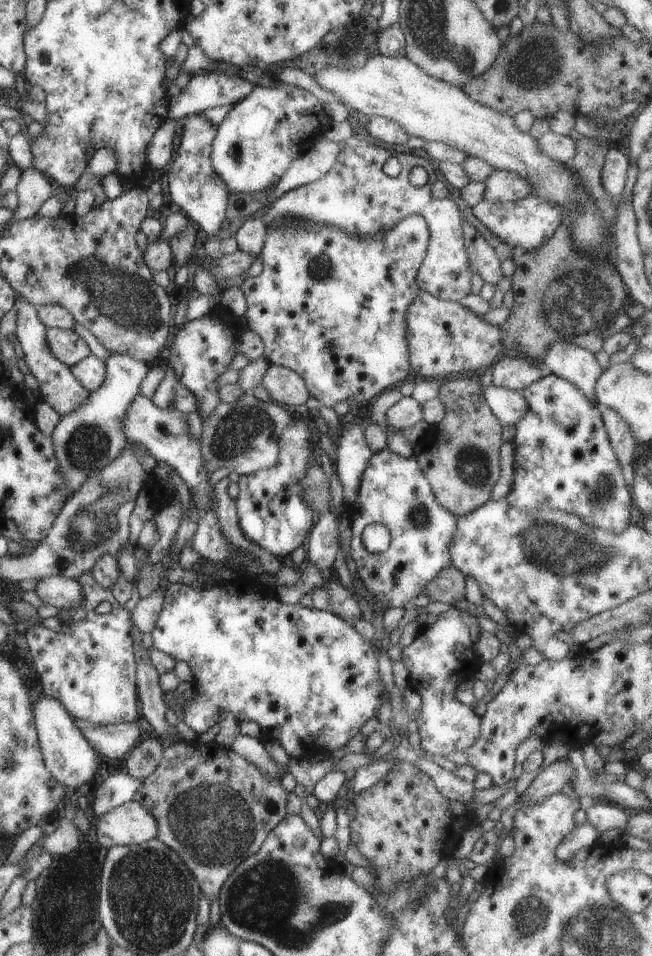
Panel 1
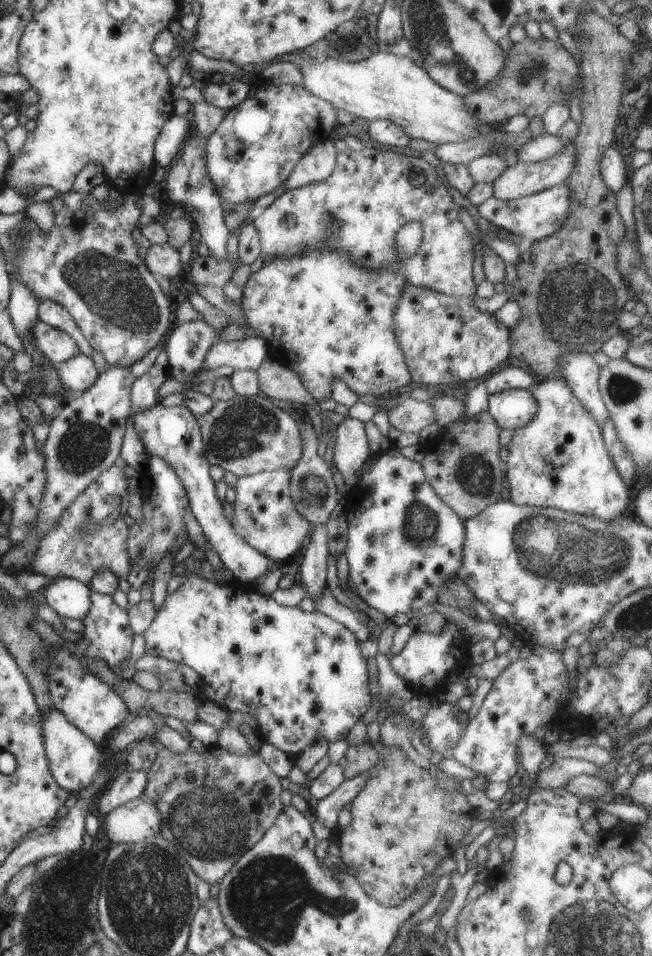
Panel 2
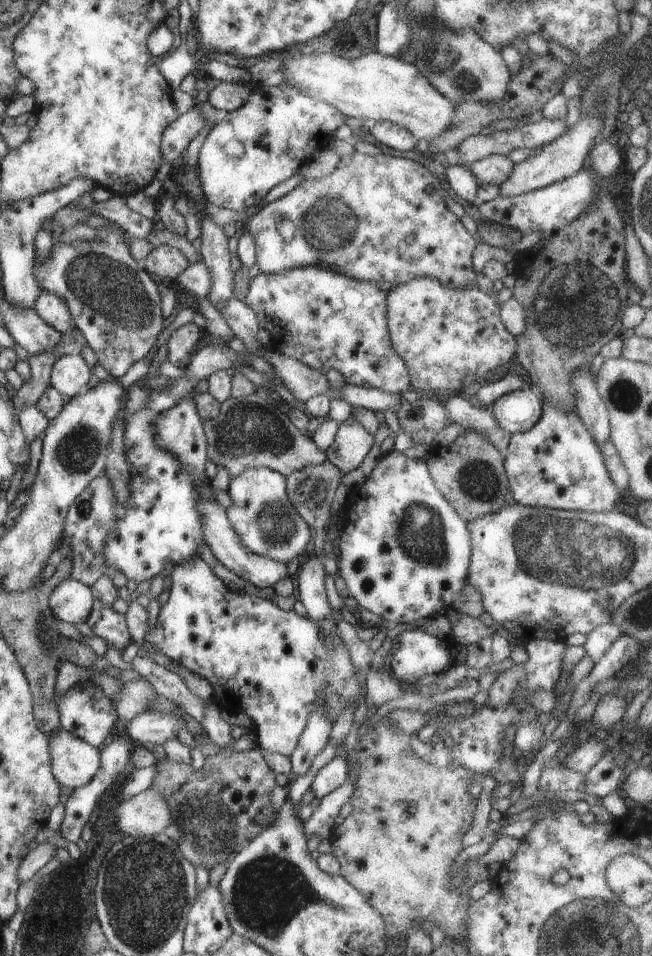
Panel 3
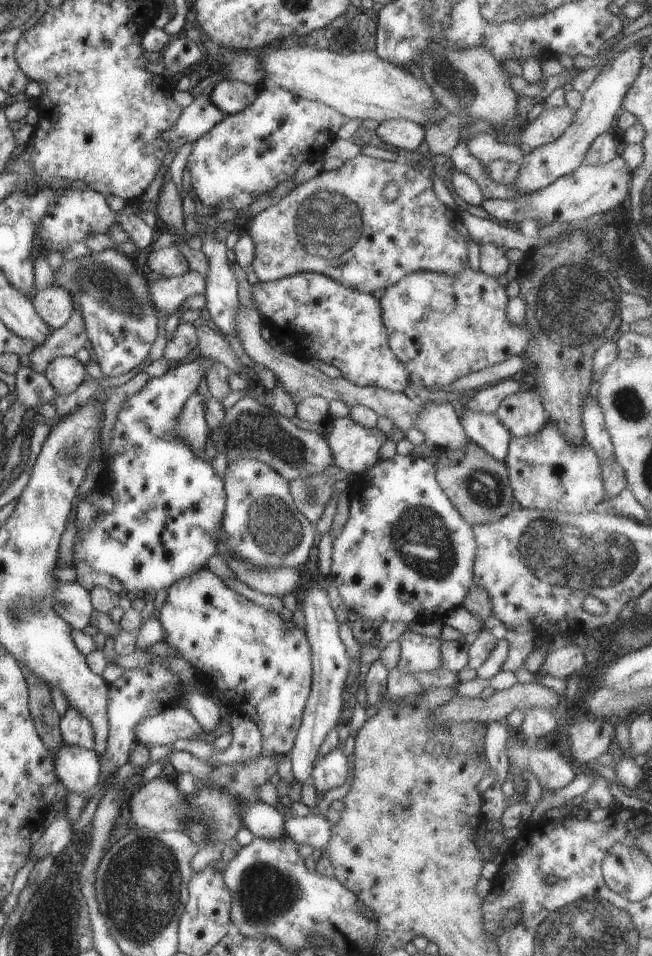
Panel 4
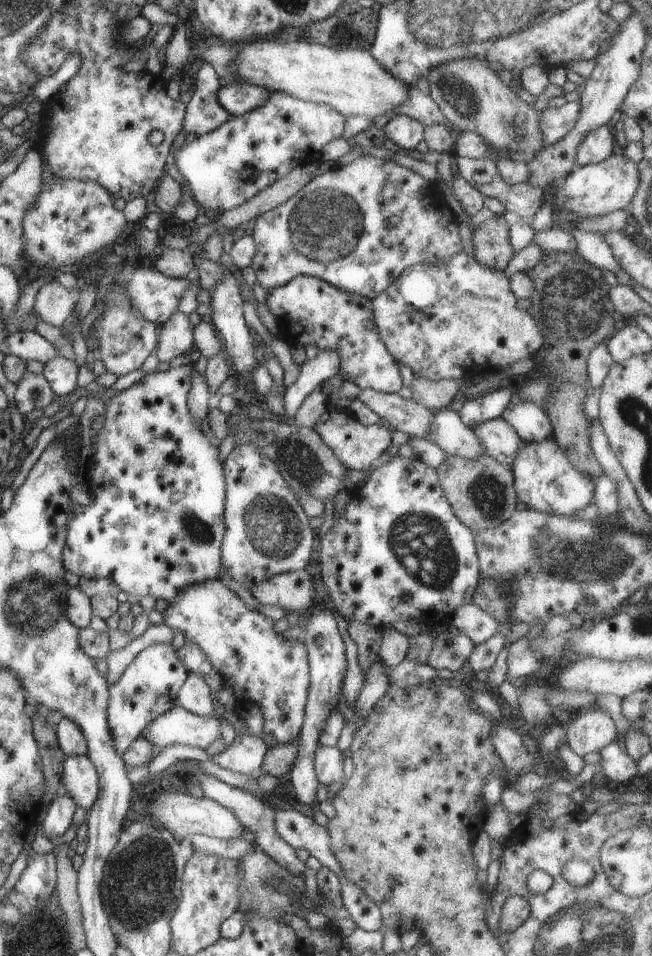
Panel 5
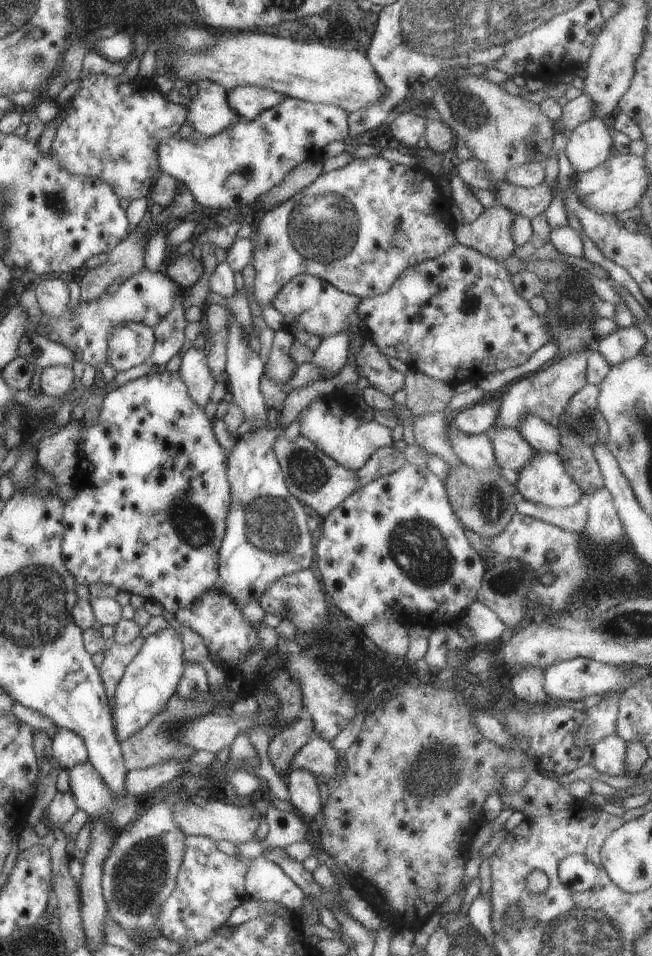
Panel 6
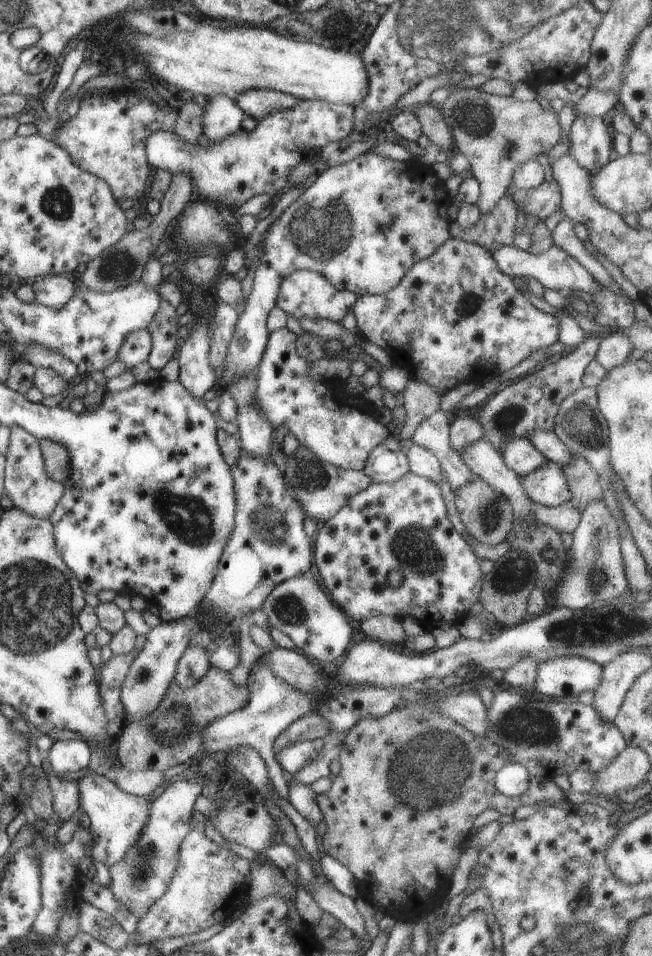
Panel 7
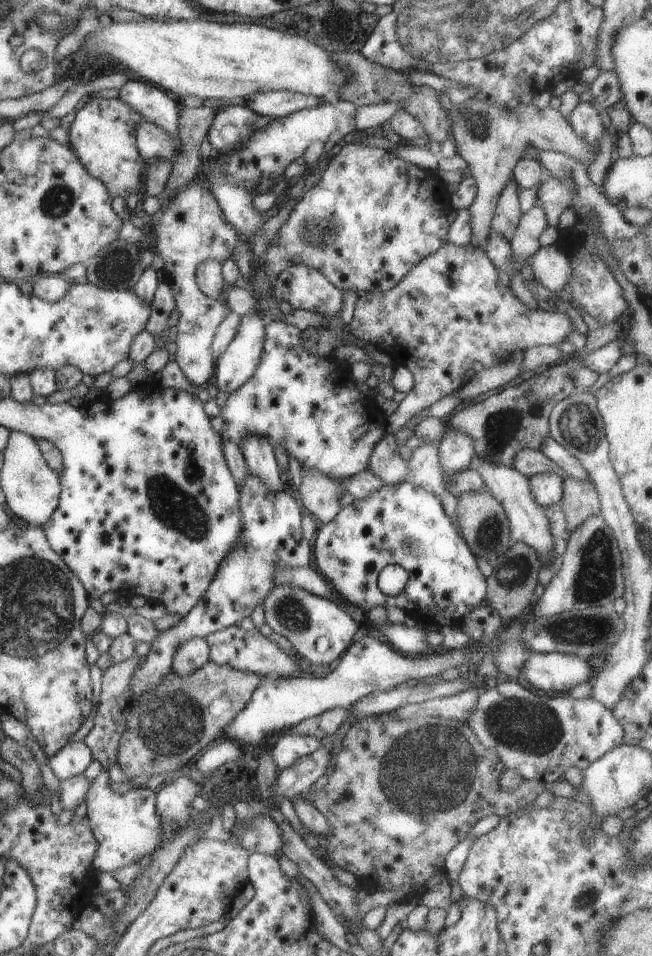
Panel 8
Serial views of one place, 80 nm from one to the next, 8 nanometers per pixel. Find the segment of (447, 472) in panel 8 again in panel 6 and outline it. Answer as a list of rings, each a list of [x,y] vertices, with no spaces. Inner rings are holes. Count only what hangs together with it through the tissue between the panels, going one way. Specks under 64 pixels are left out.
[[[486,396],[481,402],[475,401],[460,409],[453,416],[453,422],[461,432],[485,433],[494,424],[498,406],[497,398]]]

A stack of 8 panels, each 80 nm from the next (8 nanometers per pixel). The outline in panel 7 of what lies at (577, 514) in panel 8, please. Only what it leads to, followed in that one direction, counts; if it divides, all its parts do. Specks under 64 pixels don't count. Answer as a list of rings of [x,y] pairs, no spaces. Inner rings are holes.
[[[571,453],[570,461],[561,466],[566,478],[570,499],[569,507],[575,507],[579,512],[587,503],[602,496],[602,486],[598,474],[581,455]]]

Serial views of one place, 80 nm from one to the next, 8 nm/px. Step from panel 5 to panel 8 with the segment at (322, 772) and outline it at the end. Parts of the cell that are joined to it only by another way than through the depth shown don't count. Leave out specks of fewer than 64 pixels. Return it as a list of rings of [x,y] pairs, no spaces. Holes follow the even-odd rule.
[[[285,732],[278,737],[271,752],[274,763],[280,770],[292,766],[298,758],[311,754],[319,746],[320,742],[316,738]]]

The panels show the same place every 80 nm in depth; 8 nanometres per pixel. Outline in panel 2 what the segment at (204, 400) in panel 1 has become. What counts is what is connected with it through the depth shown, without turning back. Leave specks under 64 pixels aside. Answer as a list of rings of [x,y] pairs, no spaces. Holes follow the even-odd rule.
[[[202,319],[173,326],[164,348],[170,375],[179,382],[192,382],[193,372],[203,366],[207,348],[220,341],[219,331],[213,330]]]

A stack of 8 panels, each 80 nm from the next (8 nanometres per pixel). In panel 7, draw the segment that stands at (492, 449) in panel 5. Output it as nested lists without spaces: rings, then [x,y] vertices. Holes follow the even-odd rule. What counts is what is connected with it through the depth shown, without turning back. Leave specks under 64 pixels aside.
[[[515,437],[506,440],[500,450],[500,457],[509,470],[520,477],[531,469],[535,470],[543,461],[544,456],[529,442],[527,437]]]

